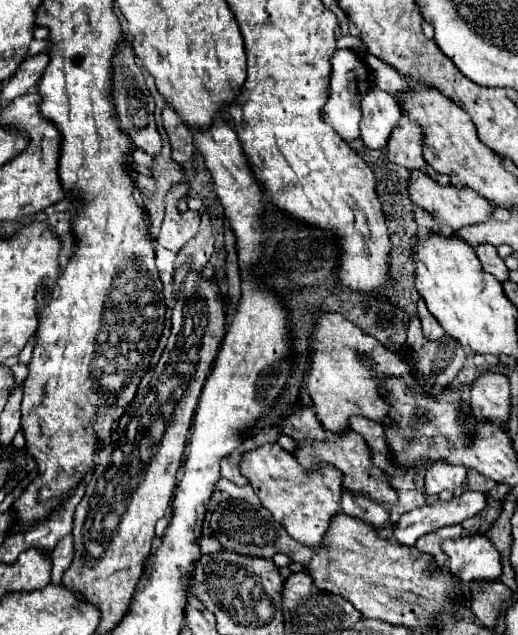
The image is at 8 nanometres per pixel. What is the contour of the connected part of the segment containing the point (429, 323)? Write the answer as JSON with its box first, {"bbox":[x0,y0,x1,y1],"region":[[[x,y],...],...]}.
{"bbox":[418,302,444,340],"region":[[[420,302],[420,306],[418,306],[418,316],[420,316],[420,322],[422,322],[422,332],[424,332],[424,336],[426,336],[428,340],[440,340],[440,338],[444,336],[442,326],[440,326],[438,320],[428,312],[428,308],[426,308],[424,302]]]}

